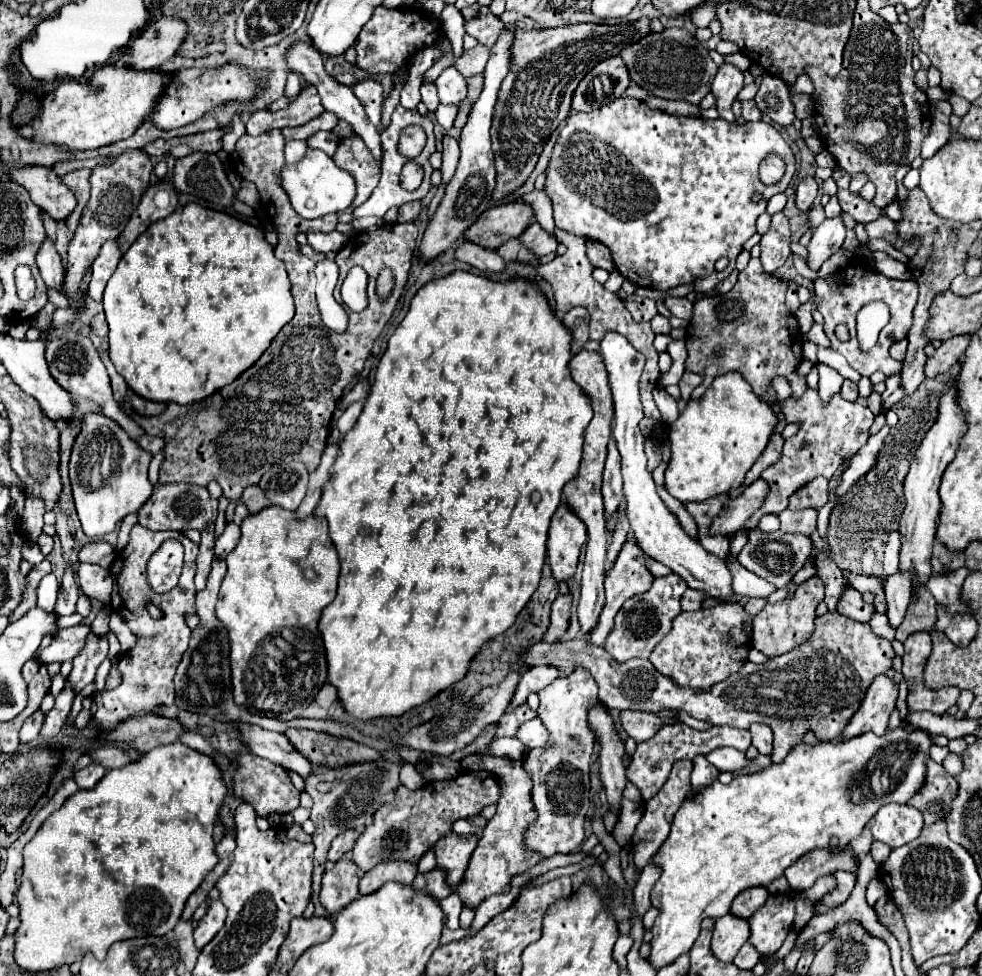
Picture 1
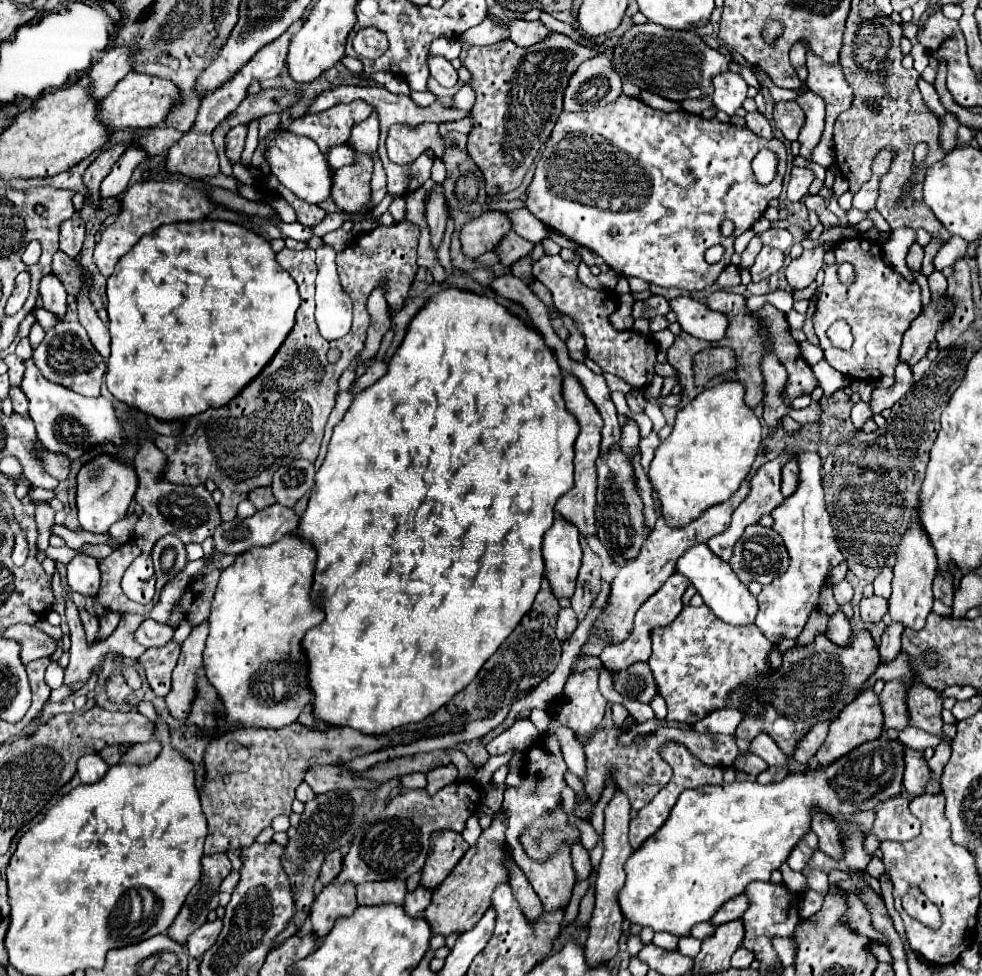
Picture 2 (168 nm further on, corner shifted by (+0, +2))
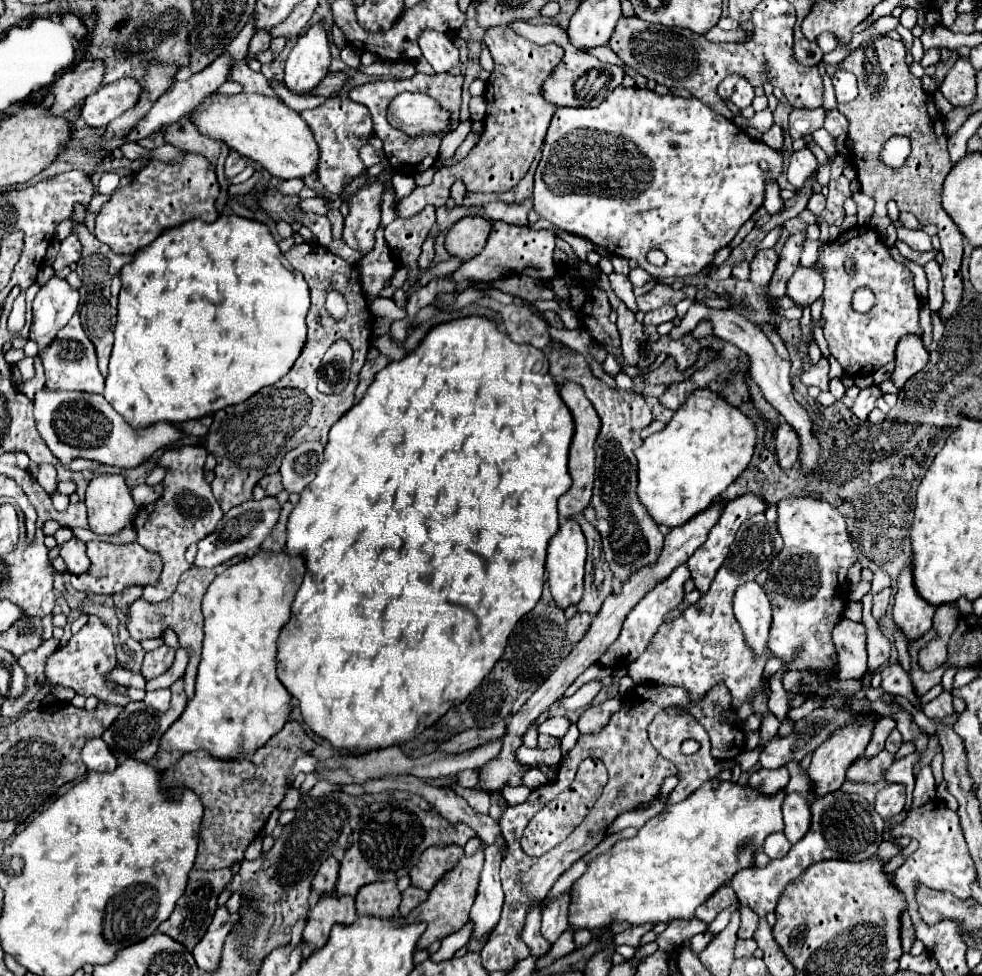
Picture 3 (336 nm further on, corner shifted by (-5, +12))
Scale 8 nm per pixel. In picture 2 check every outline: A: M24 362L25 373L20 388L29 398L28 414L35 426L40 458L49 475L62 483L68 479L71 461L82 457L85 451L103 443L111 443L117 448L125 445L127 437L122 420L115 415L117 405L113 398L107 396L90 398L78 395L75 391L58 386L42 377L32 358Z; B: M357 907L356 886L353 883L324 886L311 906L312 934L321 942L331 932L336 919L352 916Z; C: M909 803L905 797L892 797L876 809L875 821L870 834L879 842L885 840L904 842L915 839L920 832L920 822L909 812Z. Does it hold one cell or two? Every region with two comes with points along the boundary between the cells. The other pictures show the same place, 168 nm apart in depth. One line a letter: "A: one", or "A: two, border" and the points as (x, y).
A: two, border (38, 442), (48, 452), (62, 454), (71, 460)
B: one
C: one

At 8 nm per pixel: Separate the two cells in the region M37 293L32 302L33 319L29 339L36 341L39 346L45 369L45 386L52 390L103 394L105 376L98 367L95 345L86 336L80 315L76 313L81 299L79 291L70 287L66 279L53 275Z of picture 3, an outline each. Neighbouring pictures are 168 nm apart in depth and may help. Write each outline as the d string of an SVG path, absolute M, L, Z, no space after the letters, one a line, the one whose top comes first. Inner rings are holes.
M58 275L50 276L37 293L32 302L29 339L36 341L41 353L76 314L81 295Z
M78 313L60 329L51 345L42 350L40 358L45 369L45 386L48 389L103 394L105 376L100 372L95 345L86 336Z

